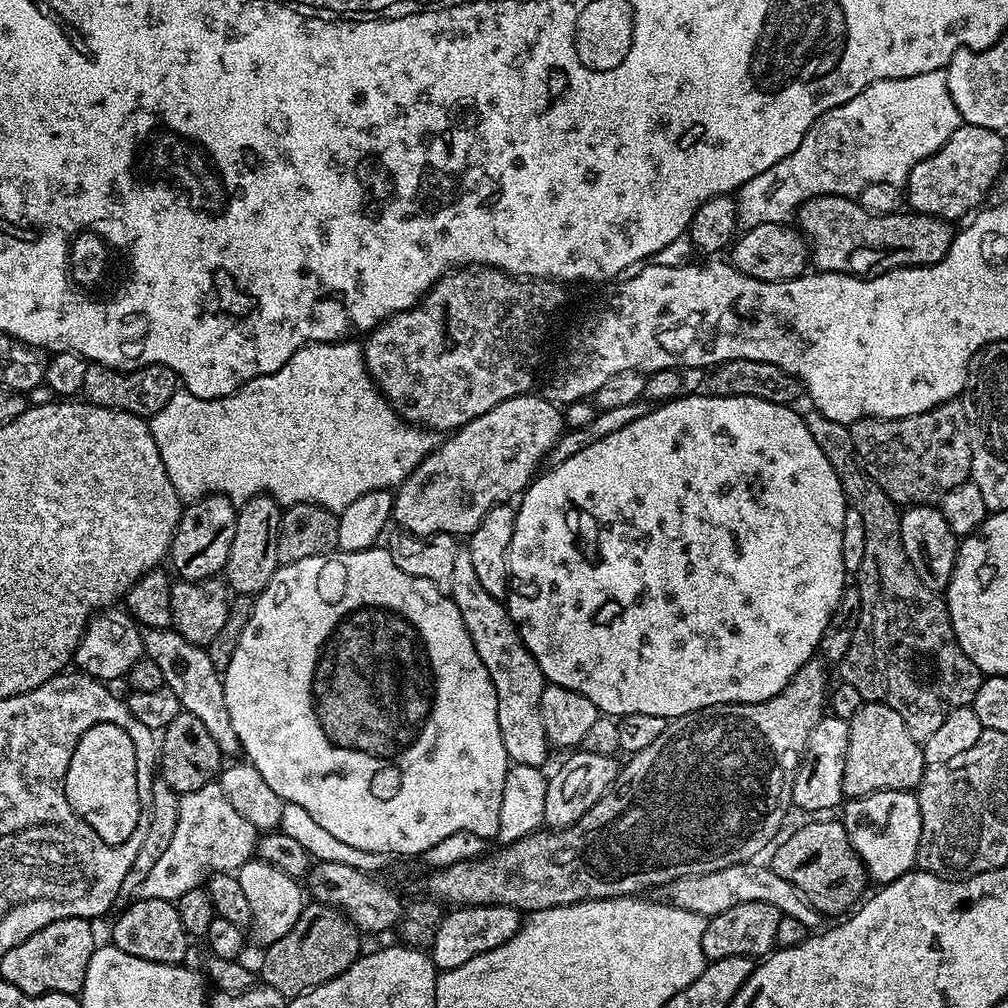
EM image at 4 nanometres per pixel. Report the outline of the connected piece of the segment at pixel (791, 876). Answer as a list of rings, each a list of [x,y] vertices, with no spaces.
[[[832,818],[809,819],[812,820],[809,824],[802,825],[788,837],[785,835],[771,849],[770,866],[778,878],[786,878],[786,882],[798,886],[798,890],[802,890],[802,894],[806,894],[809,902],[825,917],[839,917],[861,903],[865,895],[864,887],[870,884],[870,877],[864,871],[864,863],[850,846],[843,823],[839,819],[828,819]]]

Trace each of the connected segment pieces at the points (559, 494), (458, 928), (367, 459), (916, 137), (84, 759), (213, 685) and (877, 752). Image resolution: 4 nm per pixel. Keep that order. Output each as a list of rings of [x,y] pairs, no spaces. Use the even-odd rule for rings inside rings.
[[[695,394],[691,396],[676,397],[667,403],[653,407],[642,418],[630,422],[630,426],[622,426],[622,430],[614,430],[614,434],[606,434],[598,442],[586,446],[586,450],[578,450],[574,458],[566,458],[566,462],[549,467],[548,473],[537,475],[532,483],[524,489],[518,500],[516,508],[516,521],[514,522],[514,538],[508,547],[508,574],[512,581],[510,591],[506,597],[508,617],[514,622],[526,650],[538,662],[545,681],[548,684],[566,686],[566,690],[574,690],[590,702],[601,714],[613,718],[629,716],[630,714],[658,714],[675,718],[709,708],[715,704],[757,704],[769,700],[771,696],[778,695],[790,683],[794,674],[807,660],[817,655],[820,639],[828,625],[828,619],[834,614],[838,602],[842,598],[846,587],[846,573],[842,562],[842,530],[848,509],[848,501],[844,499],[842,482],[838,482],[838,474],[834,474],[834,466],[826,462],[826,454],[814,442],[810,430],[806,430],[803,415],[795,407],[786,404],[775,404],[762,398],[726,398],[725,396],[710,396]]]
[[[478,904],[475,906],[456,906],[451,909],[438,926],[438,932],[434,934],[434,942],[430,949],[430,955],[437,969],[454,968],[462,966],[464,962],[470,961],[475,955],[484,954],[486,950],[494,950],[494,946],[502,946],[520,928],[522,913],[519,908],[511,908],[505,904]]]
[[[337,342],[335,344],[307,344],[300,348],[274,374],[266,374],[246,382],[241,388],[217,400],[198,398],[186,390],[178,390],[158,410],[158,414],[151,417],[150,427],[154,434],[154,442],[158,446],[158,454],[162,454],[162,466],[166,466],[166,474],[179,494],[181,501],[191,502],[200,500],[204,496],[224,496],[233,502],[243,502],[255,496],[273,496],[282,506],[289,504],[317,504],[331,512],[340,513],[350,506],[362,494],[370,494],[374,490],[395,489],[415,470],[422,461],[436,449],[438,436],[435,431],[422,428],[403,420],[400,413],[388,402],[388,397],[376,387],[375,380],[364,365],[364,354],[359,343]]]
[[[943,71],[874,82],[850,98],[850,102],[830,110],[825,116],[819,116],[794,154],[782,158],[782,162],[770,166],[770,170],[762,170],[758,178],[750,178],[750,182],[740,187],[735,197],[739,227],[745,229],[787,221],[791,212],[793,215],[801,204],[816,196],[859,197],[861,190],[870,186],[870,182],[907,185],[910,170],[914,170],[922,158],[939,150],[961,123],[958,106],[954,106],[954,98],[950,98],[948,78]]]
[[[99,723],[82,734],[64,779],[67,802],[107,845],[120,845],[132,835],[140,816],[137,752],[126,730]]]
[[[173,628],[145,629],[143,646],[145,657],[161,667],[164,685],[178,698],[181,709],[199,718],[202,726],[209,731],[210,738],[217,743],[223,757],[237,757],[242,749],[240,739],[231,725],[230,712],[226,709],[223,677],[210,661],[207,649],[188,642]]]
[[[861,703],[858,714],[848,721],[846,766],[842,774],[845,797],[869,796],[882,790],[910,792],[919,789],[925,767],[921,741],[910,734],[902,714],[889,704]]]

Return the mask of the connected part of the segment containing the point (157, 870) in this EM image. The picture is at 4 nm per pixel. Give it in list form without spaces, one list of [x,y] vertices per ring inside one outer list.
[[[213,782],[198,790],[181,793],[178,804],[177,829],[169,848],[158,858],[149,877],[142,882],[139,897],[177,901],[187,890],[199,887],[208,872],[236,872],[257,849],[258,829],[246,821],[222,794],[219,783]]]

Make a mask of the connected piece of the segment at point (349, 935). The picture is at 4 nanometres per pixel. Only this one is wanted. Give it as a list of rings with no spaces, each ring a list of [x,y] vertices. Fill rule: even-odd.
[[[309,903],[298,922],[294,922],[290,934],[263,949],[264,961],[260,964],[260,972],[258,968],[259,979],[274,986],[274,990],[278,990],[285,998],[301,996],[303,992],[330,982],[347,970],[361,955],[360,940],[362,933],[344,912],[325,904]]]

